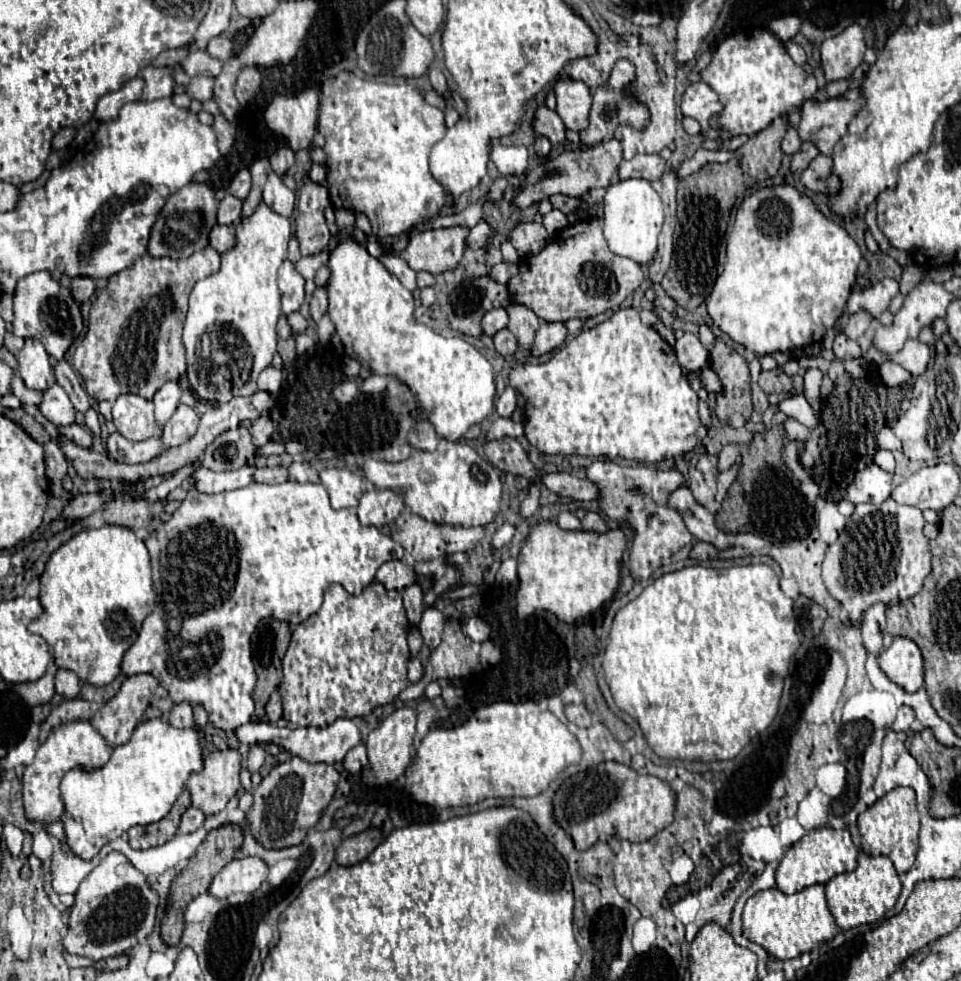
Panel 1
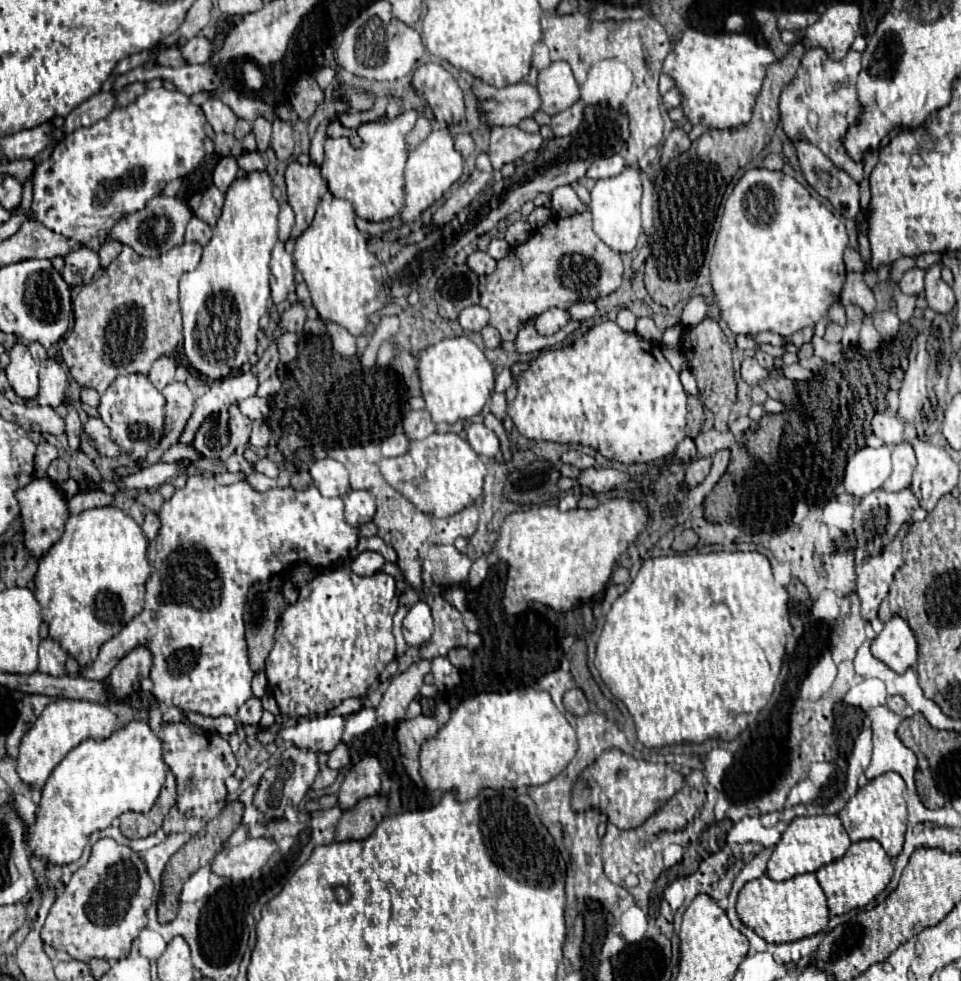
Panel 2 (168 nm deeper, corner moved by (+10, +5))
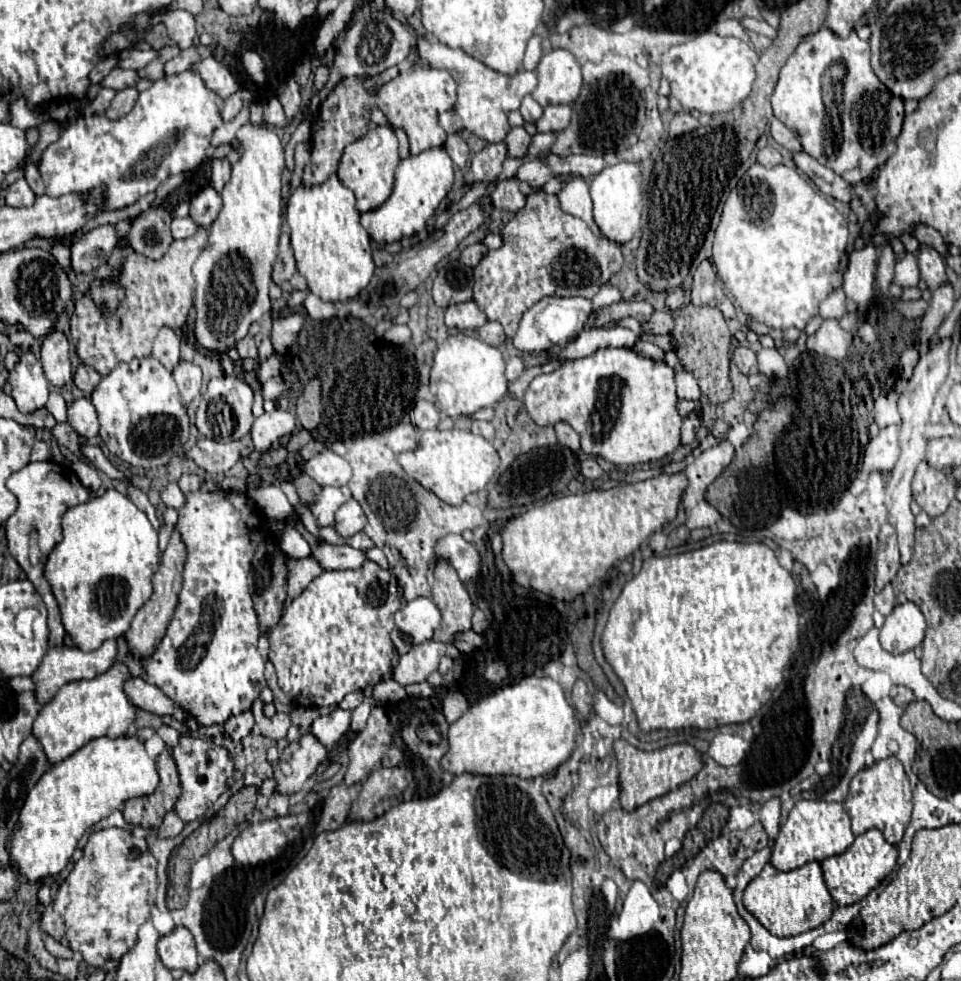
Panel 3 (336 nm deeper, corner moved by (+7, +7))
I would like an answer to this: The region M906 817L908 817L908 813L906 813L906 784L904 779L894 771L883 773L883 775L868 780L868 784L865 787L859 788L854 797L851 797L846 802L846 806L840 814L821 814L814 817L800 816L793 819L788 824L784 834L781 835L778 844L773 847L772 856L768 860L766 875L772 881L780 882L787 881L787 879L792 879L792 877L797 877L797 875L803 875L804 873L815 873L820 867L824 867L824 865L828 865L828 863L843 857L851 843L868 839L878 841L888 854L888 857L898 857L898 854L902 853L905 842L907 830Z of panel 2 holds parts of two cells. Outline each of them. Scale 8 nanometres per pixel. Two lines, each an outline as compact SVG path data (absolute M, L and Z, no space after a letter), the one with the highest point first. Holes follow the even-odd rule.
M894 771L868 780L868 784L858 789L839 814L851 843L874 839L891 858L902 853L907 830L906 817L906 784L902 776Z
M839 814L796 817L788 824L778 844L773 847L766 875L772 881L780 882L804 873L815 873L820 867L843 857L850 844L849 835L839 819Z

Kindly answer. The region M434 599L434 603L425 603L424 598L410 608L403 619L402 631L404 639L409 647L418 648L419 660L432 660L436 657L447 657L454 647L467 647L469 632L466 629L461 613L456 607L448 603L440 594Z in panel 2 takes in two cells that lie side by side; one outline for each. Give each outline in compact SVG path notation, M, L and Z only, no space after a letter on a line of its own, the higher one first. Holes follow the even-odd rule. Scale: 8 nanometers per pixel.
M440 594L430 601L433 617L433 633L430 640L419 645L419 660L432 660L436 657L447 657L454 647L467 647L469 632L466 629L461 613L448 603Z
M424 598L410 608L403 619L402 631L409 647L419 648L419 645L430 640L432 636L433 617L430 603L425 603Z

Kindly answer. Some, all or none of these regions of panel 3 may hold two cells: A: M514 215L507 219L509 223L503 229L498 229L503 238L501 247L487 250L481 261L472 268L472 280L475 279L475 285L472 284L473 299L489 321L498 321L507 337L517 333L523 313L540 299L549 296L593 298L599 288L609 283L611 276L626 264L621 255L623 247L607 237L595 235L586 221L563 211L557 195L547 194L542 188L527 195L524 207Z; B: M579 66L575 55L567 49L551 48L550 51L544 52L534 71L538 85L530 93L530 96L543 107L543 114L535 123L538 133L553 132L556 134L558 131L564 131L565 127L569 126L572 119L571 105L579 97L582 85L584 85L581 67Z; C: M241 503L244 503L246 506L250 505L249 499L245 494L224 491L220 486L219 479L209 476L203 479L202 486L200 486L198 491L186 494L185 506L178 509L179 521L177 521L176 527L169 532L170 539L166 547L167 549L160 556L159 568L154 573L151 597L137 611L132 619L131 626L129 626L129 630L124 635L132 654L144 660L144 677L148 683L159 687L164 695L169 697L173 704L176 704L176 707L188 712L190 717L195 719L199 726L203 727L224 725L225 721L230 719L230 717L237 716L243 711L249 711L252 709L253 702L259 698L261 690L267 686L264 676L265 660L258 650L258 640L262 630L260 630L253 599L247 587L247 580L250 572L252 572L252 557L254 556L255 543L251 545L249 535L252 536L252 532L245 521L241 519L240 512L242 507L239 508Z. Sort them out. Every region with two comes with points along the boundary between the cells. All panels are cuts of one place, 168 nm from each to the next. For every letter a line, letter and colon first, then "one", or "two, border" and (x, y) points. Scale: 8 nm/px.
A: one
B: two, border (570, 105), (549, 104), (543, 108)
C: two, border (176, 527), (186, 551), (181, 588), (162, 639), (144, 660)

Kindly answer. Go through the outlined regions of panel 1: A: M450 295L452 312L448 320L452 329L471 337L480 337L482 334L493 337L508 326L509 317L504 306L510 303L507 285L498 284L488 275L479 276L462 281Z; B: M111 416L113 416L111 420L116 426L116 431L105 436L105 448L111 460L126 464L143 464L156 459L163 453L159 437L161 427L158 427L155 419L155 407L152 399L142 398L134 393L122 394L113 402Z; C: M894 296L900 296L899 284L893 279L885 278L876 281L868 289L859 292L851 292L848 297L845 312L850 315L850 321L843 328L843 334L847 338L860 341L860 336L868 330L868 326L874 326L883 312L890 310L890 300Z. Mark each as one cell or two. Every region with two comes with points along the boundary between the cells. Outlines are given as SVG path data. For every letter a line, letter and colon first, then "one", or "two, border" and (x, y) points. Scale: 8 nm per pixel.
A: two, border (503, 305), (496, 304), (481, 317), (480, 328), (483, 333)
B: two, border (116, 431), (133, 441), (140, 441), (152, 436), (158, 437)
C: two, border (850, 315), (855, 311), (864, 310), (875, 320)

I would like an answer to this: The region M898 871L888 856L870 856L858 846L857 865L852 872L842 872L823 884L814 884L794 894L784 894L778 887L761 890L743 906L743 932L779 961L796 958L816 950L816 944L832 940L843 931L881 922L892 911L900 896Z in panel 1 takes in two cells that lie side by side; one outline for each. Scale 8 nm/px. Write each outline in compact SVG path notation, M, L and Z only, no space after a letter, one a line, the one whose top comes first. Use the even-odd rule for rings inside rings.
M858 846L857 865L852 872L842 872L831 878L825 885L825 896L828 908L841 931L881 922L887 912L892 911L900 896L898 871L888 856L870 856Z
M823 884L808 886L794 894L784 894L778 887L758 891L743 906L741 921L745 936L755 944L760 944L779 961L813 952L816 944L828 942L836 934L842 934L828 908Z

